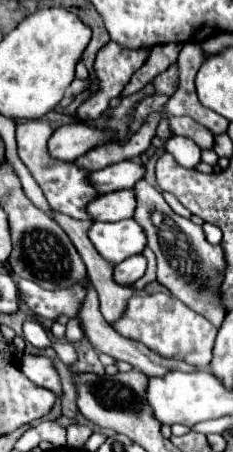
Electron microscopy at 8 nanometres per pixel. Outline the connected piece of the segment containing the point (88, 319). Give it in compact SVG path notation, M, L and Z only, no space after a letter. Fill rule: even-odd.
M88 283L88 303L84 303L84 311L80 311L78 319L82 321L82 327L84 327L84 331L86 331L88 341L94 343L94 349L98 349L98 351L102 351L102 353L114 357L116 361L126 361L128 365L132 365L134 369L142 371L142 373L148 375L148 377L164 377L166 373L170 373L170 371L174 371L174 369L180 369L180 371L196 371L196 367L192 367L192 365L188 365L188 363L184 363L184 361L164 359L164 357L160 357L160 355L148 351L142 343L136 343L136 341L132 341L132 339L124 339L122 335L116 335L116 331L112 331L112 325L106 323L106 319L102 317L100 309L98 309L98 295L96 295L96 291L94 291L94 287L92 287L90 283Z

